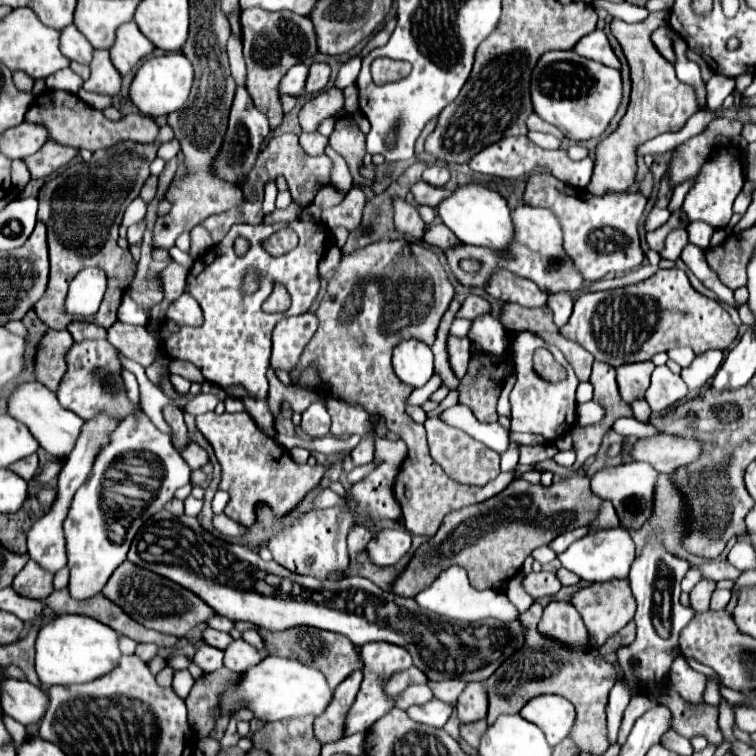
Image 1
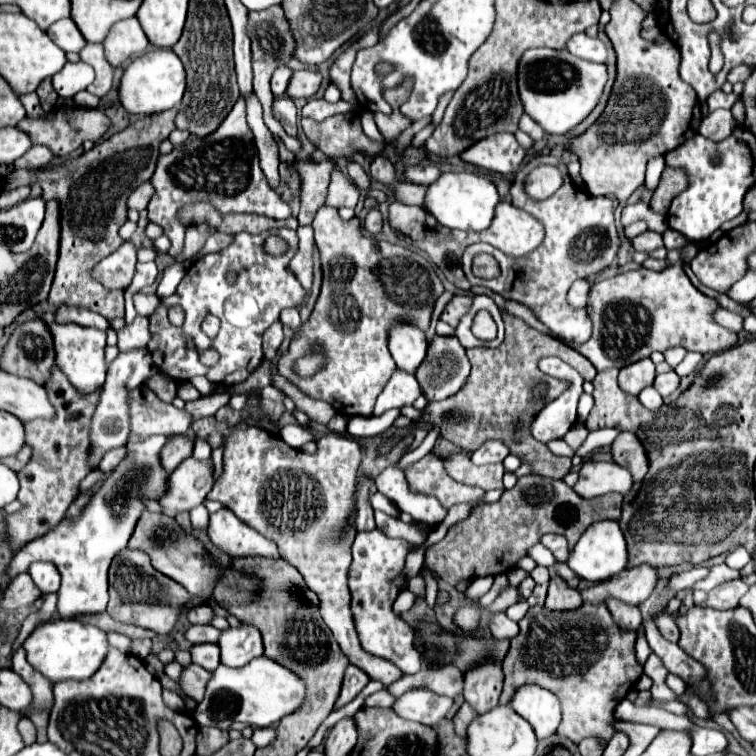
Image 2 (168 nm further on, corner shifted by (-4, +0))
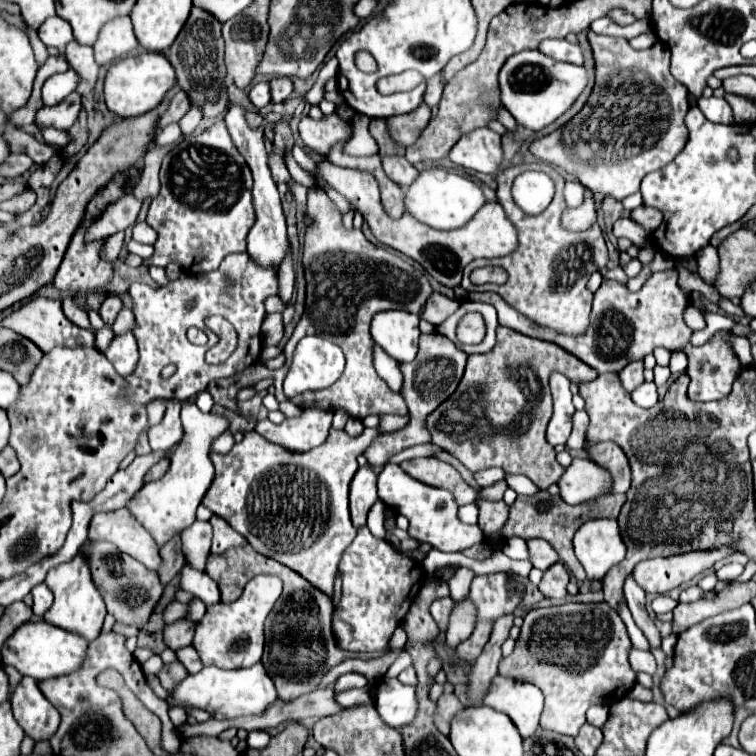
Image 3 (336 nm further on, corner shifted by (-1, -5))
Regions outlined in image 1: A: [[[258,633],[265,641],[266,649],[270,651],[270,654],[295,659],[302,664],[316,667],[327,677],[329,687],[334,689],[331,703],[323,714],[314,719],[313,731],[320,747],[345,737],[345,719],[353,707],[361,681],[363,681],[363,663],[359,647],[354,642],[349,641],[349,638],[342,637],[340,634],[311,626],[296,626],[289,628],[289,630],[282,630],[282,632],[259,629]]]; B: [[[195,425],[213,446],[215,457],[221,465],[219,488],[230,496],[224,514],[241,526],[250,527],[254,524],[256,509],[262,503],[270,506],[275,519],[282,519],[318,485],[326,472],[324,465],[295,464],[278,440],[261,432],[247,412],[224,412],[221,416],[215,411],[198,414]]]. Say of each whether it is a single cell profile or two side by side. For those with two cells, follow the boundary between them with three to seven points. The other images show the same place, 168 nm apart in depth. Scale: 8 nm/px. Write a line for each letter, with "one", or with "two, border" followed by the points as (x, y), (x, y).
A: two, border (361, 670), (355, 669), (349, 673), (334, 689)
B: one

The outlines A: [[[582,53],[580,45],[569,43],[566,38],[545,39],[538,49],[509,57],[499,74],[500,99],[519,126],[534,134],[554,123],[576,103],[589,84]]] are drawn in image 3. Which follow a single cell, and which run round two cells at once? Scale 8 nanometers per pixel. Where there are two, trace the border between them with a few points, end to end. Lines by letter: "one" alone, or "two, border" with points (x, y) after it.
A: two, border (538, 49), (554, 59), (582, 66)

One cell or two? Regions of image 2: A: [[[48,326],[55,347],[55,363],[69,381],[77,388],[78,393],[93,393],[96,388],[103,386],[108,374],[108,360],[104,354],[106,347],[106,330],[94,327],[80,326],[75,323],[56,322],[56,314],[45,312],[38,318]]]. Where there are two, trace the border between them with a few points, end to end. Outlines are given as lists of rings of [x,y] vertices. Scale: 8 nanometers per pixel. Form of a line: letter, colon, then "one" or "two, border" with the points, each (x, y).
A: one

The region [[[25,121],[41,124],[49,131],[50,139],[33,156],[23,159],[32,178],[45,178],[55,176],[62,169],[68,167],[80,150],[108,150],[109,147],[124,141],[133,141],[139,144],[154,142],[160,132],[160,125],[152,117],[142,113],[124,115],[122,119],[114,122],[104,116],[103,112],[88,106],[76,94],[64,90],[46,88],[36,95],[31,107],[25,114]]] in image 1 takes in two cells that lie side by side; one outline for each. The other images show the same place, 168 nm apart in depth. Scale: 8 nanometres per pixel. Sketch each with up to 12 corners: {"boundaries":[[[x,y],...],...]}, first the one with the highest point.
{"boundaries":[[[46,88],[25,121],[59,144],[108,150],[149,144],[160,125],[146,114],[114,122],[76,94]],[[54,140],[23,159],[32,178],[55,176],[79,154]]]}

